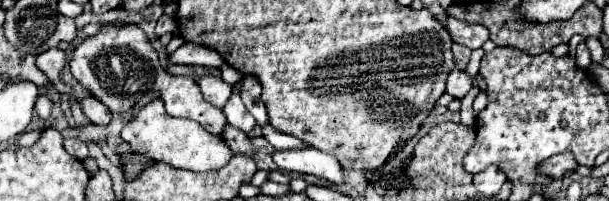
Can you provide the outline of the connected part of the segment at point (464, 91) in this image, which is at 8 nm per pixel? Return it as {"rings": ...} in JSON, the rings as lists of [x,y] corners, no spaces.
{"rings":[[[452,69],[452,73],[448,75],[448,83],[446,83],[446,93],[454,95],[456,99],[462,99],[468,95],[468,91],[474,87],[474,79],[460,69]]]}

